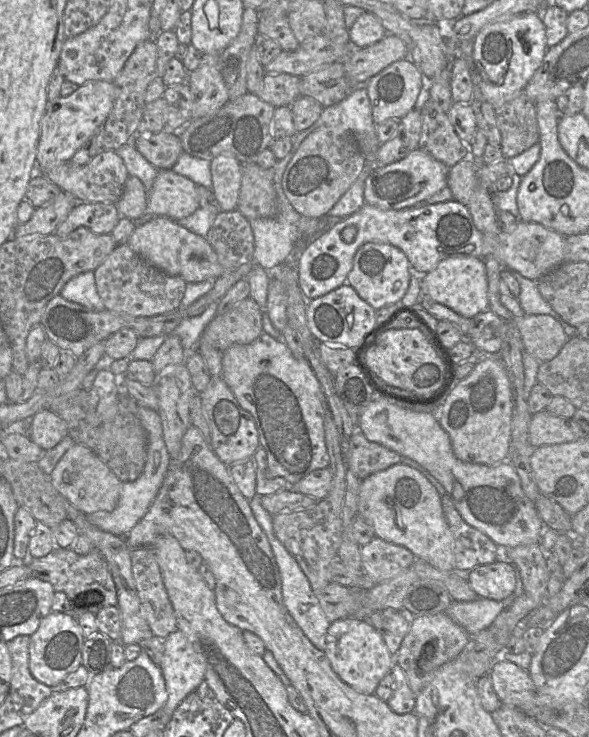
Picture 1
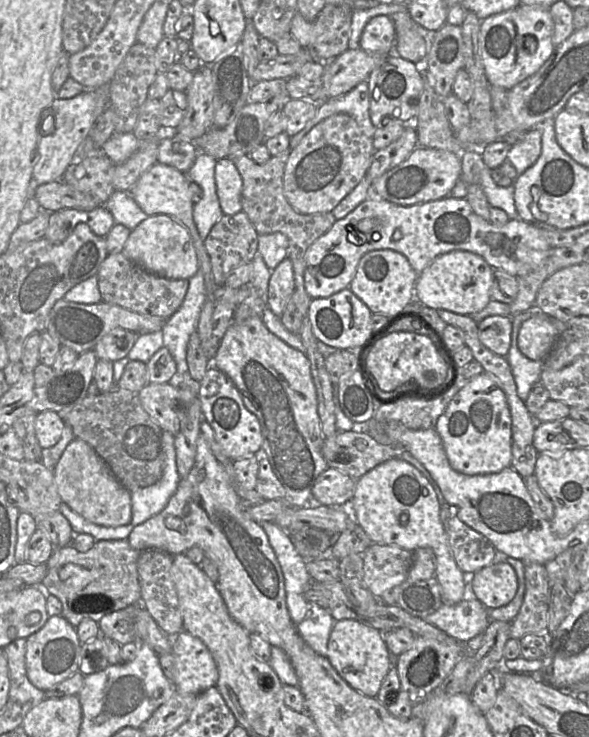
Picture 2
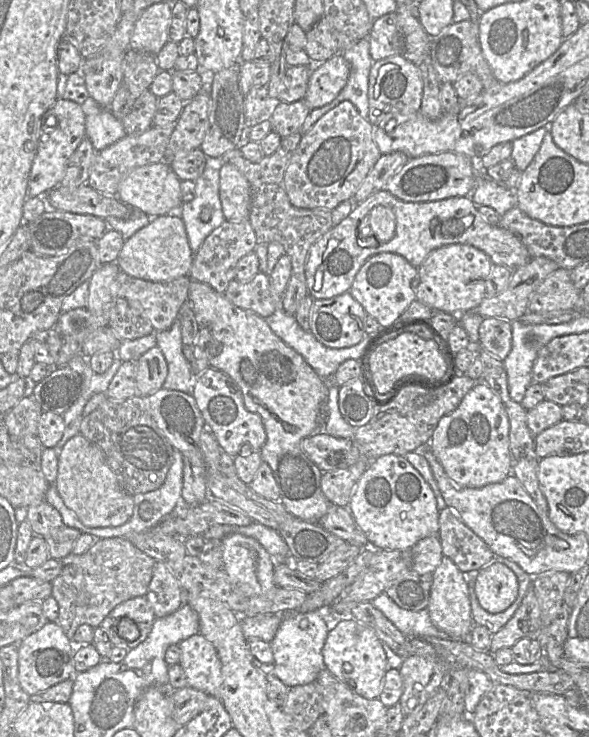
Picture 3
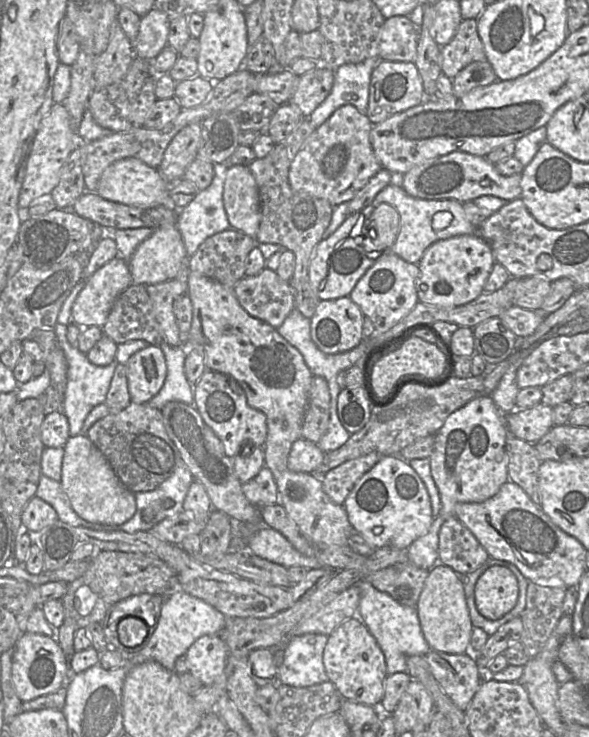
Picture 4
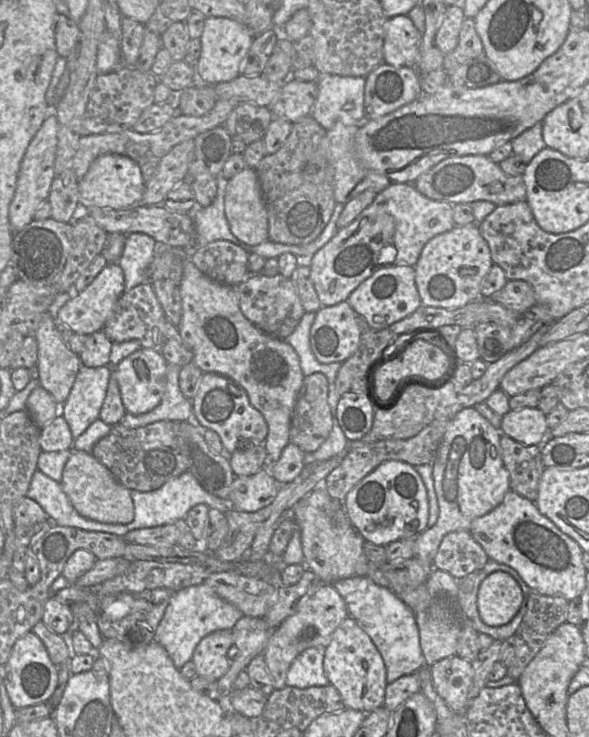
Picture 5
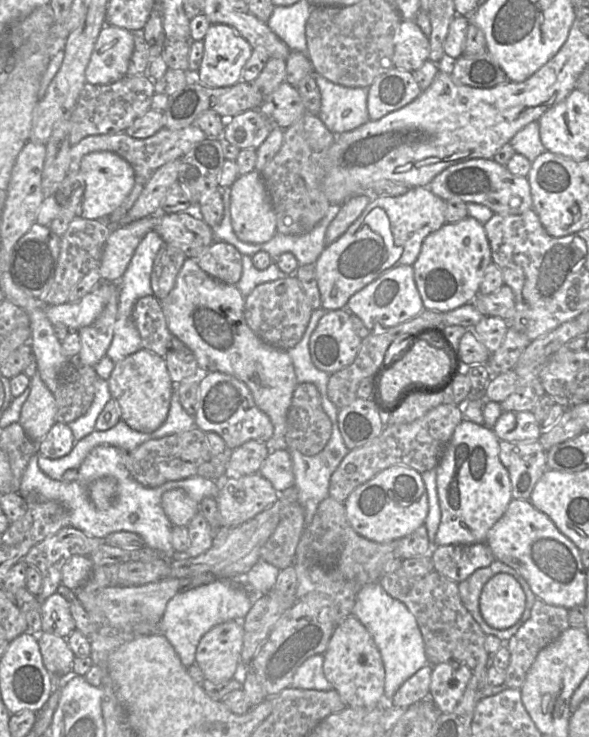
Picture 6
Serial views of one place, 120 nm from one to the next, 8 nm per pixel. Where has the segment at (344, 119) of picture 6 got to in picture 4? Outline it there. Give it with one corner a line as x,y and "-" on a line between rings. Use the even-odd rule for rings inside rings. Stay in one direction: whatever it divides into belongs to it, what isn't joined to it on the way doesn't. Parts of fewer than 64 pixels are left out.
377,59
343,64
334,72
334,84
326,99
307,118
314,128
322,125
338,108
351,104
366,114
371,74

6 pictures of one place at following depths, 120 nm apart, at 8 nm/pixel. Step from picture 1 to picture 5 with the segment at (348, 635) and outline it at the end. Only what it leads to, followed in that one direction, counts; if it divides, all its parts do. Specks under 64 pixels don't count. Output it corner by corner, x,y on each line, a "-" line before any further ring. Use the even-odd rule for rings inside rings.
351,616
335,629
325,647
323,670
329,684
339,692
345,708
369,713
383,705
387,686
384,660
370,636

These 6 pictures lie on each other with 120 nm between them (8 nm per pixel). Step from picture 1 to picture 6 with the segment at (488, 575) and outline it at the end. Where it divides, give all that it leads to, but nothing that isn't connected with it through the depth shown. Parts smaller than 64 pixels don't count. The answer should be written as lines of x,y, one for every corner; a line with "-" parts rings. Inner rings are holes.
498,573
484,585
479,601
480,612
492,628
504,630
522,617
526,596
519,582
508,573

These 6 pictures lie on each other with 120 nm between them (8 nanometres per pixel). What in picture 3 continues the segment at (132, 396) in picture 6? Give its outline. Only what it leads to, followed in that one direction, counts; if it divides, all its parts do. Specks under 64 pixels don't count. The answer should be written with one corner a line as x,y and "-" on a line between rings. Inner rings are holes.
158,346
149,349
135,363
136,387
140,396
148,396
163,387
168,366

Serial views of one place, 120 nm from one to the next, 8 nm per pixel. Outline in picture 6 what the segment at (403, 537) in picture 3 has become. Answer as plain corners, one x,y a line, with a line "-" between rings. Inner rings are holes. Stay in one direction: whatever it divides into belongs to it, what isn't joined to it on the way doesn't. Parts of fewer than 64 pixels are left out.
405,465
390,466
355,488
344,501
351,527
379,543
397,541
425,524
429,506
421,473

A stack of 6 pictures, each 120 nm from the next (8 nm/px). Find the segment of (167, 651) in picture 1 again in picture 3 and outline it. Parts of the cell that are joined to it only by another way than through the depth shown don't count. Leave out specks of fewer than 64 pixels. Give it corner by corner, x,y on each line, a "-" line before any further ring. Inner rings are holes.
200,633
194,634
178,644
181,657
179,664
182,667
188,686
205,692
207,695
220,699
220,685
222,683
221,661
214,645

